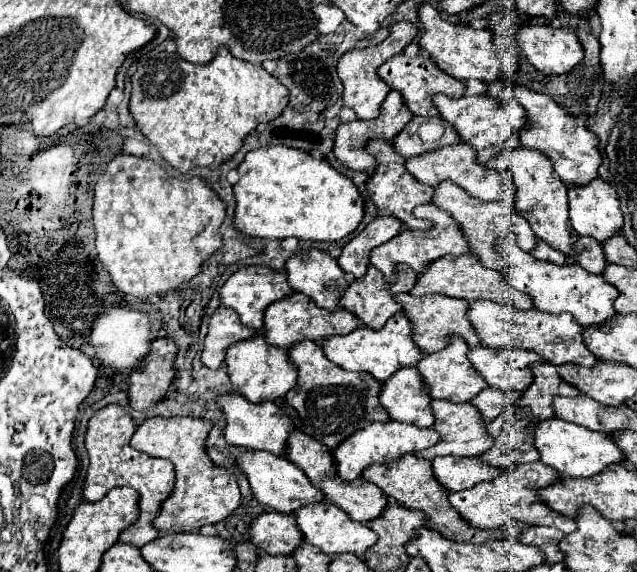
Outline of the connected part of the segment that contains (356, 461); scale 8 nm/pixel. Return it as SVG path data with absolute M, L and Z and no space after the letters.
M389 420L389 422L373 422L357 432L353 432L351 436L347 436L337 448L331 450L335 466L337 466L337 476L341 476L343 480L355 480L361 476L363 468L379 462L385 464L387 460L395 460L401 454L407 452L415 452L415 450L423 450L433 446L439 440L439 434L431 428L417 428L413 424L407 422L399 422L399 420Z

